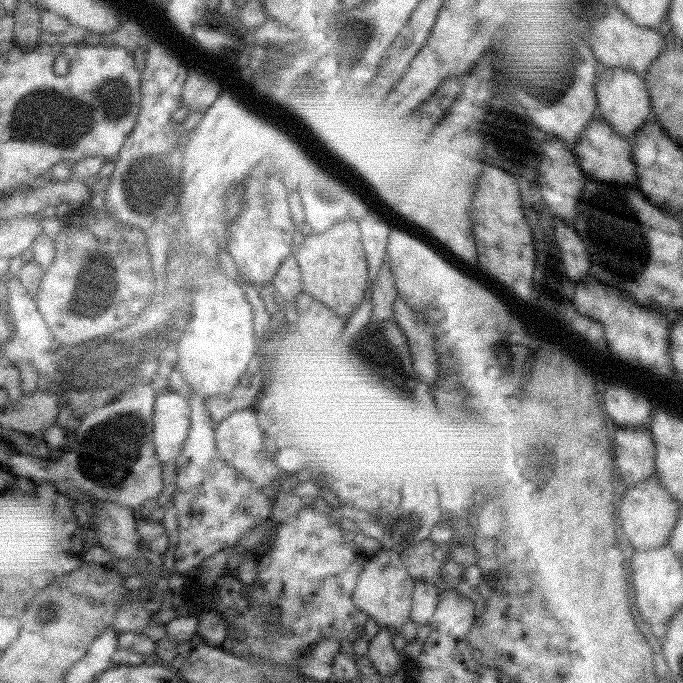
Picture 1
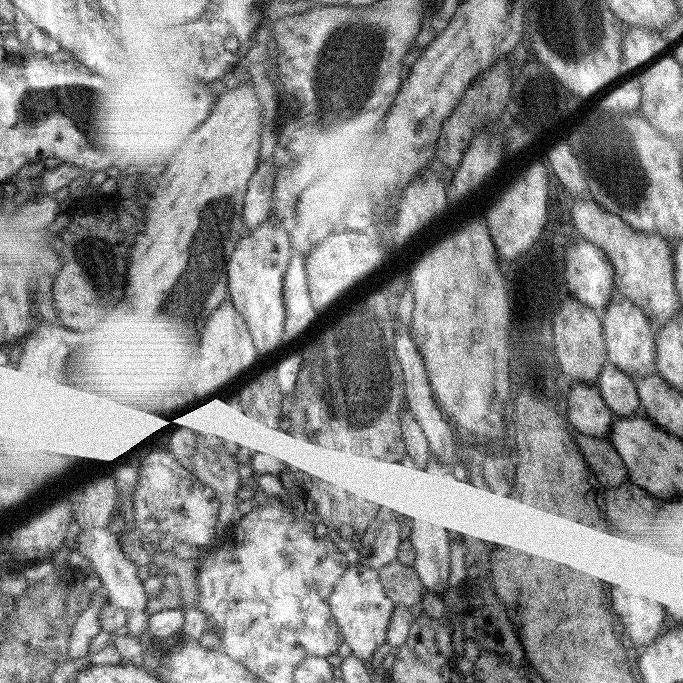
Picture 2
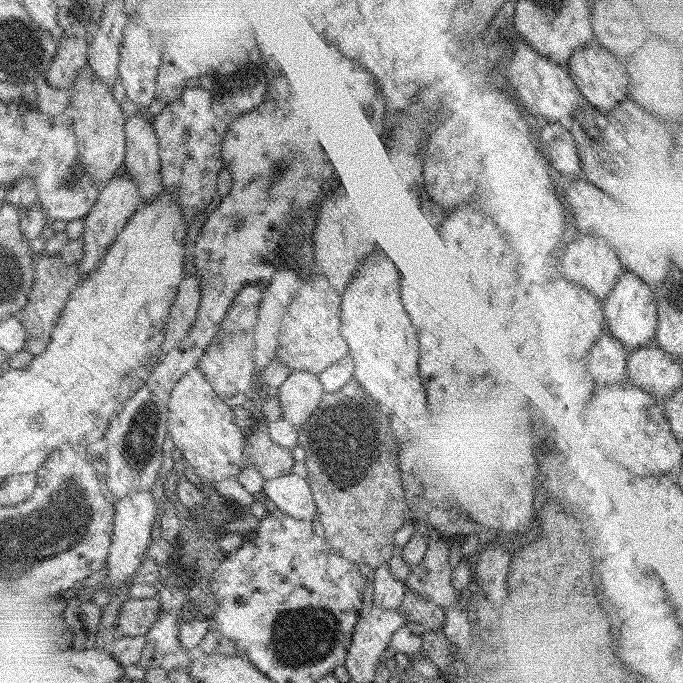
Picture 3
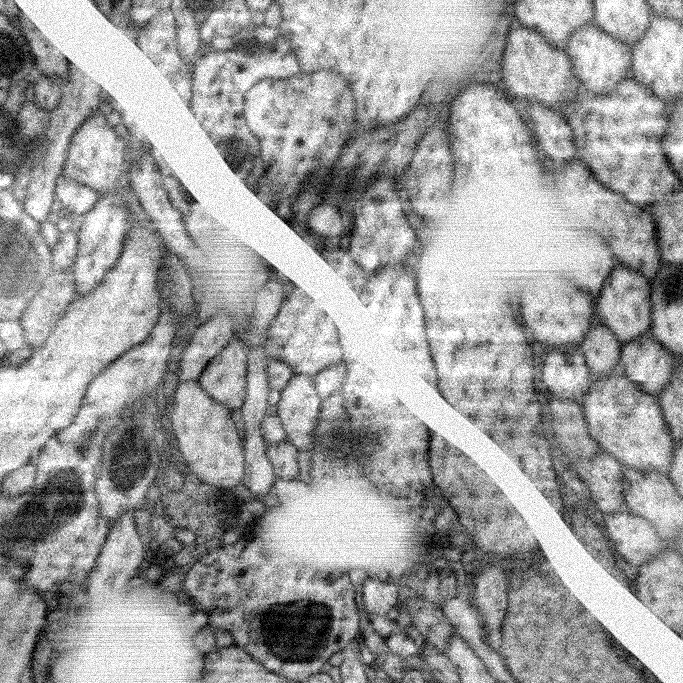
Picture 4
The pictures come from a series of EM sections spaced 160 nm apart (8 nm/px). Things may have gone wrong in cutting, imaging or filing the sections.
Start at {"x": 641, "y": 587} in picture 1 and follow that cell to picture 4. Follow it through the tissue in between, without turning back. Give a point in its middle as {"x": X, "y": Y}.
{"x": 635, "y": 540}

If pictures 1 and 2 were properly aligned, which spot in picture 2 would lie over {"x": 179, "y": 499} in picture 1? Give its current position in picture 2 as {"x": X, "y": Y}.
{"x": 143, "y": 496}

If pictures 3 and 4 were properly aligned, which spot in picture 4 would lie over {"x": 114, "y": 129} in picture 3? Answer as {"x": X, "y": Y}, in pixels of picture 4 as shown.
{"x": 107, "y": 125}

